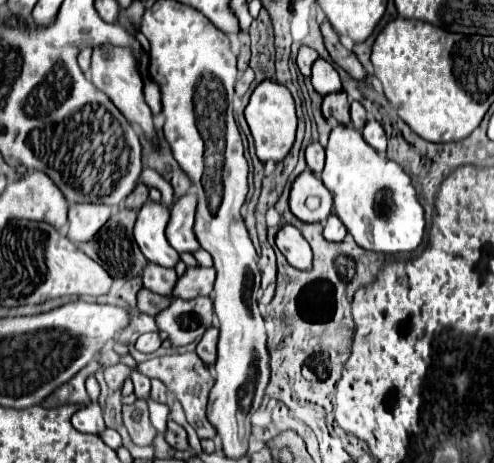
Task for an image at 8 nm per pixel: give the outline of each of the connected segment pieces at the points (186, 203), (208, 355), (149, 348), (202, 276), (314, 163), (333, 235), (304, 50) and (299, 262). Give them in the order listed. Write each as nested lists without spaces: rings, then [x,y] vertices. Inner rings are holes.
[[[195,192],[185,194],[181,200],[175,200],[175,204],[171,206],[167,240],[179,254],[185,250],[191,250],[191,252],[199,250],[199,242],[193,232],[195,210],[197,210],[197,194]]]
[[[209,328],[205,332],[205,336],[201,338],[201,342],[197,344],[197,356],[203,360],[203,364],[209,368],[215,364],[217,360],[217,336],[219,332],[215,328]]]
[[[147,332],[147,334],[141,334],[135,342],[135,348],[139,352],[155,352],[159,346],[161,346],[161,336],[159,332]]]
[[[197,266],[197,270],[189,270],[177,280],[175,296],[177,298],[197,298],[197,296],[209,296],[215,282],[215,270]]]
[[[319,142],[309,144],[307,150],[305,150],[305,158],[307,158],[307,164],[313,170],[313,174],[319,176],[321,170],[323,170],[323,162],[325,162],[325,150],[323,150],[323,146]]]
[[[331,214],[329,218],[327,218],[327,222],[325,222],[325,238],[329,240],[329,242],[341,242],[347,234],[345,234],[345,226],[341,226],[341,222],[339,222],[339,218],[335,216],[335,214]]]
[[[301,46],[299,50],[299,56],[297,56],[297,66],[301,70],[303,76],[311,76],[311,66],[313,62],[319,58],[319,54],[313,50],[313,48],[307,48],[307,46]]]
[[[285,224],[277,234],[277,248],[287,258],[287,262],[297,270],[311,270],[313,254],[309,250],[309,242],[305,242],[303,234],[295,228]]]

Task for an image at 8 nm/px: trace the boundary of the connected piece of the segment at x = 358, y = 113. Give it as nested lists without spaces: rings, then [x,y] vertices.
[[[351,102],[351,126],[361,132],[363,126],[365,126],[365,122],[367,122],[365,108],[359,102]]]

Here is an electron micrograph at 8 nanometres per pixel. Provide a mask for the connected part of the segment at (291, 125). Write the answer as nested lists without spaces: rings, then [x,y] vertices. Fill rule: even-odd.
[[[265,80],[261,82],[253,94],[251,94],[251,100],[245,108],[245,120],[249,124],[249,130],[251,130],[251,136],[253,136],[253,144],[255,144],[255,154],[261,162],[267,162],[267,160],[273,160],[273,162],[281,162],[293,142],[295,142],[295,130],[297,130],[297,116],[295,116],[295,102],[293,102],[293,96],[291,92],[273,82],[273,80]]]

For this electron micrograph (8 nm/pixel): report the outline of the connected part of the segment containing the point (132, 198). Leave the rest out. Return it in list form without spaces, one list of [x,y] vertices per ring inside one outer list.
[[[139,182],[135,186],[135,192],[129,194],[129,198],[125,200],[125,206],[127,208],[133,208],[133,210],[139,210],[147,200],[149,200],[149,188],[143,182]]]

